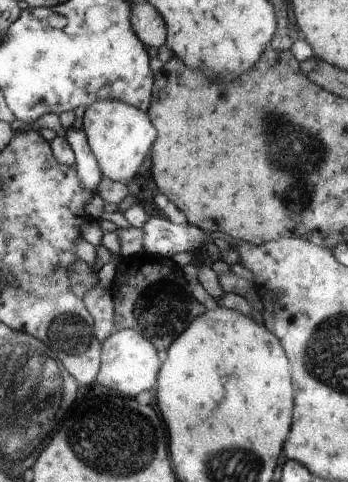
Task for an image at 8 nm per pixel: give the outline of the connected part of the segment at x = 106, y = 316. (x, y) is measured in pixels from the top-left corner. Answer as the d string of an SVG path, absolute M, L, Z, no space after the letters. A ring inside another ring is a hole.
M100 282L86 291L84 303L94 320L95 336L104 341L117 330L114 323L113 298L109 288L104 288Z

